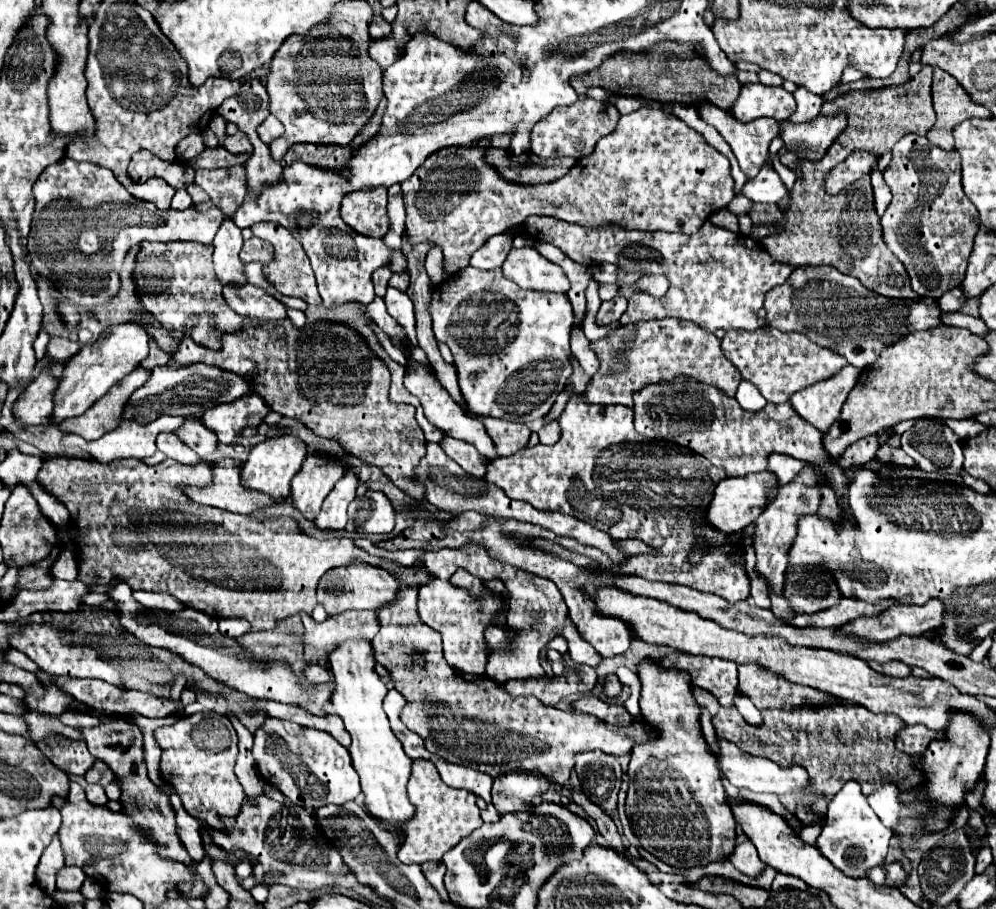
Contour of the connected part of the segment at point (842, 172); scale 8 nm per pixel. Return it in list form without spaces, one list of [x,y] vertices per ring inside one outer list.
[[[857,151],[851,157],[847,157],[841,165],[835,165],[829,175],[827,175],[827,193],[835,195],[839,193],[843,187],[847,187],[849,183],[857,181],[861,175],[873,171],[873,167],[877,165],[877,157],[873,157],[867,151]]]

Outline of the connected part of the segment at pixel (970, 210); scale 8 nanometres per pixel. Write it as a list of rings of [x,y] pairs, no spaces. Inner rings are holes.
[[[911,133],[897,141],[891,153],[893,157],[889,167],[883,171],[883,177],[891,187],[893,199],[881,217],[883,237],[887,247],[905,265],[911,277],[911,287],[919,293],[919,297],[939,299],[945,291],[961,285],[961,281],[965,279],[965,269],[969,263],[969,255],[973,251],[973,239],[979,229],[979,213],[963,193],[961,163],[957,151],[945,151],[941,147],[931,145],[927,137]]]

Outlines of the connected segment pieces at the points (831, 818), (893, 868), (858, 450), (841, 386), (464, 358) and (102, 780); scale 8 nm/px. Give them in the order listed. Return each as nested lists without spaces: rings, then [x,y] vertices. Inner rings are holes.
[[[847,781],[829,803],[827,819],[823,825],[823,833],[817,841],[817,849],[845,875],[865,877],[865,871],[869,867],[883,865],[891,837],[893,837],[893,831],[887,829],[869,807],[867,797],[861,791],[861,783]]]
[[[895,861],[895,863],[889,863],[889,865],[885,865],[885,873],[887,873],[887,879],[889,881],[893,881],[893,883],[897,883],[899,887],[901,885],[905,885],[907,883],[907,871],[903,869],[903,865],[899,863],[899,861]]]
[[[879,435],[863,437],[863,439],[855,441],[851,447],[847,447],[847,451],[837,457],[837,463],[843,469],[865,465],[865,463],[869,463],[875,457],[877,449],[879,449]]]
[[[845,365],[839,373],[829,377],[827,381],[817,381],[795,395],[791,395],[793,409],[809,421],[813,427],[827,431],[829,425],[835,423],[849,391],[857,383],[859,369],[853,365]]]
[[[467,267],[435,289],[433,299],[429,301],[429,313],[433,317],[435,339],[443,341],[453,353],[459,387],[471,415],[507,419],[507,413],[513,415],[521,407],[521,395],[537,397],[537,407],[545,405],[543,413],[547,413],[547,409],[555,401],[555,395],[561,393],[565,383],[569,381],[569,375],[573,371],[573,365],[569,361],[569,335],[575,319],[567,295],[521,289],[513,281],[505,279],[501,275],[501,269],[481,271]],[[481,291],[501,293],[519,309],[519,317],[513,325],[517,329],[517,335],[511,341],[507,339],[505,345],[501,333],[481,335],[475,329],[471,331],[471,335],[467,335],[469,331],[465,331],[465,339],[461,339],[461,343],[465,345],[459,345],[457,341],[459,333],[453,315],[459,307],[459,301],[469,299],[473,293]]]
[[[95,761],[95,765],[89,769],[89,773],[85,773],[85,779],[89,783],[99,783],[99,785],[109,785],[113,781],[113,777],[115,777],[113,771],[103,761]]]

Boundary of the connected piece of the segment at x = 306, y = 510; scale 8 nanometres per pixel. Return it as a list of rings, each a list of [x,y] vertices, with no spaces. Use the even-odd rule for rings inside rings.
[[[309,451],[305,465],[301,465],[299,473],[291,481],[293,505],[301,509],[307,519],[315,519],[321,503],[341,479],[341,473],[345,473],[343,465],[337,465],[337,461],[321,463],[317,453]]]

